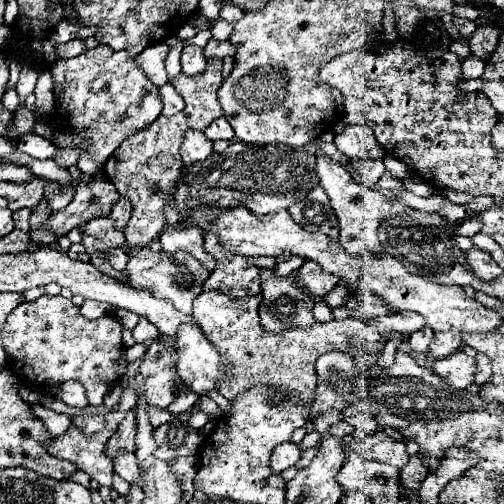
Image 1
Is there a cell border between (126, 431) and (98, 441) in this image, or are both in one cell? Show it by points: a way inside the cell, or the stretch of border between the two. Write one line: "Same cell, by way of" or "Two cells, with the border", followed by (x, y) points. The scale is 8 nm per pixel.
Two cells, with the border (113, 459), (107, 455), (106, 448), (110, 438), (116, 433), (118, 424), (126, 417), (127, 412)

